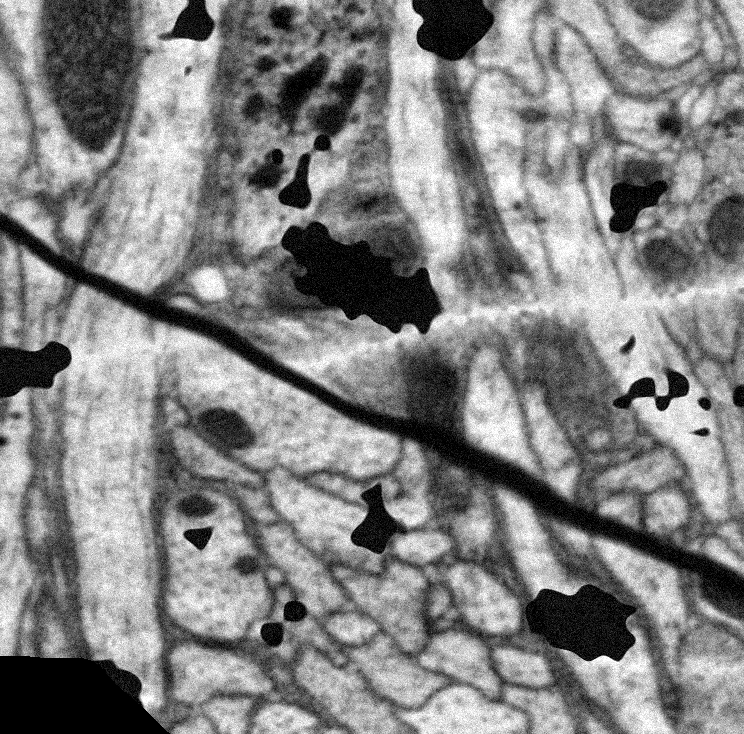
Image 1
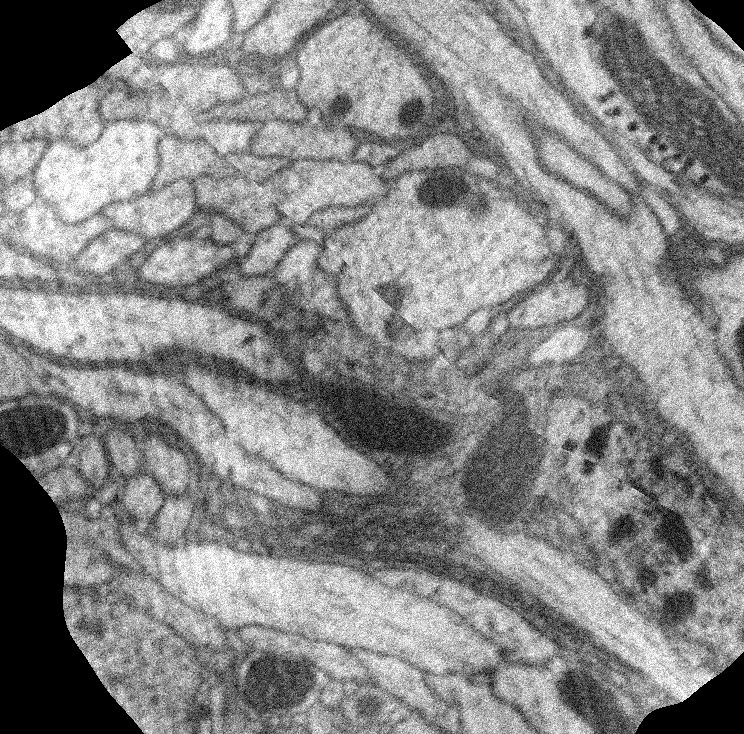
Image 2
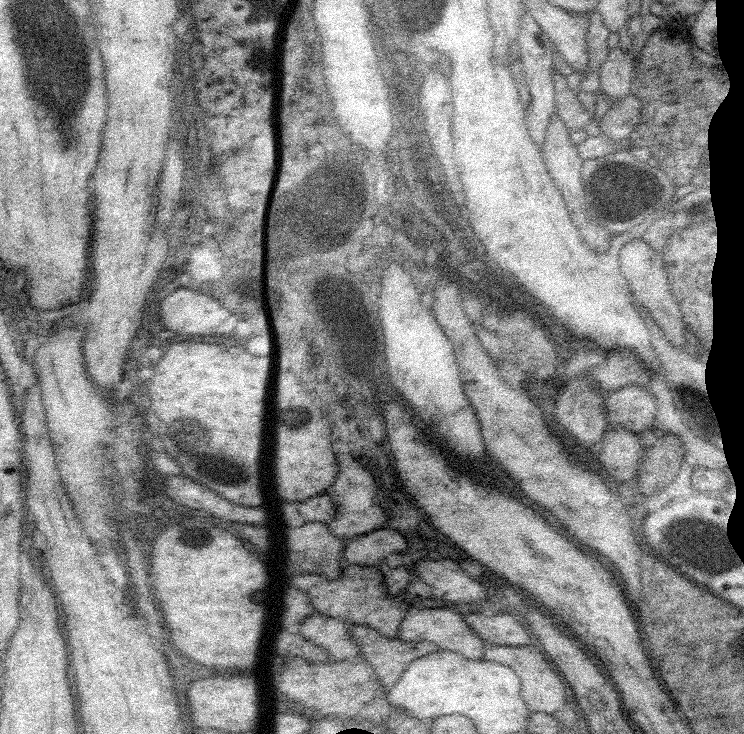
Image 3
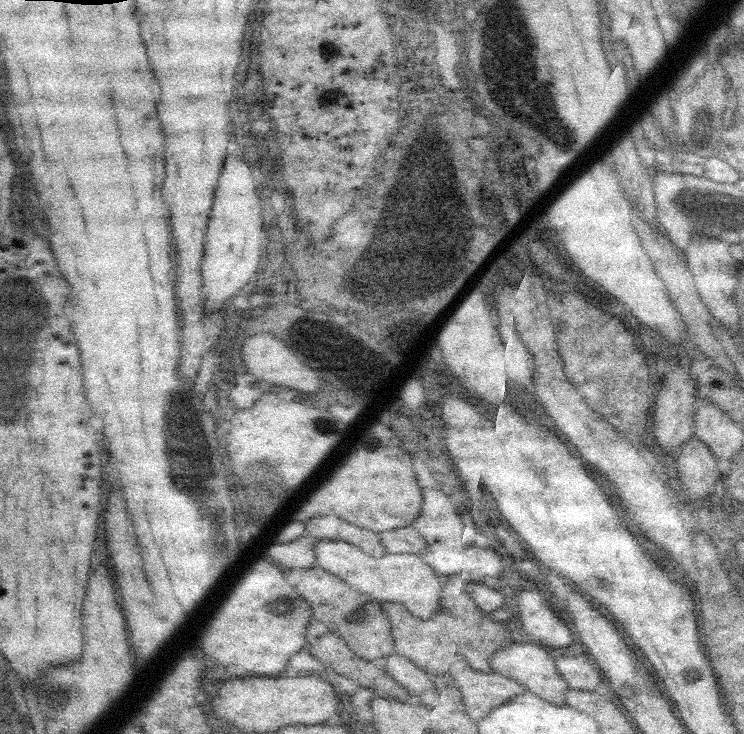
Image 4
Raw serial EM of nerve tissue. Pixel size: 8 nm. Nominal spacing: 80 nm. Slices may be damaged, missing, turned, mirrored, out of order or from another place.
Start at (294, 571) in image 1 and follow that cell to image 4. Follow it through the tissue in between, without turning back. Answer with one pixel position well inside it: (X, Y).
(366, 628)

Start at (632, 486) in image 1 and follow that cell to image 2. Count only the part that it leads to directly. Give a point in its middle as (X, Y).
(171, 524)

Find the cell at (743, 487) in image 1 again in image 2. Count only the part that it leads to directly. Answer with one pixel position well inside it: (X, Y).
(199, 629)

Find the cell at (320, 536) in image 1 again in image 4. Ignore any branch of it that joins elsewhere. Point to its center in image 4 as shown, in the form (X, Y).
(409, 579)

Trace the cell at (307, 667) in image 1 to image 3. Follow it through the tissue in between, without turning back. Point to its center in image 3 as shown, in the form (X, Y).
(350, 687)

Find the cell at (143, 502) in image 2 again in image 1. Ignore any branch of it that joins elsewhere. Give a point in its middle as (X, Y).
(668, 509)

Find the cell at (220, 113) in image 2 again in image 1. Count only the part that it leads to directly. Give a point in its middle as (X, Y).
(306, 630)

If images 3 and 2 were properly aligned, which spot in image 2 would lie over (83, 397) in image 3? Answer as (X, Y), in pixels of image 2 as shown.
(570, 184)

